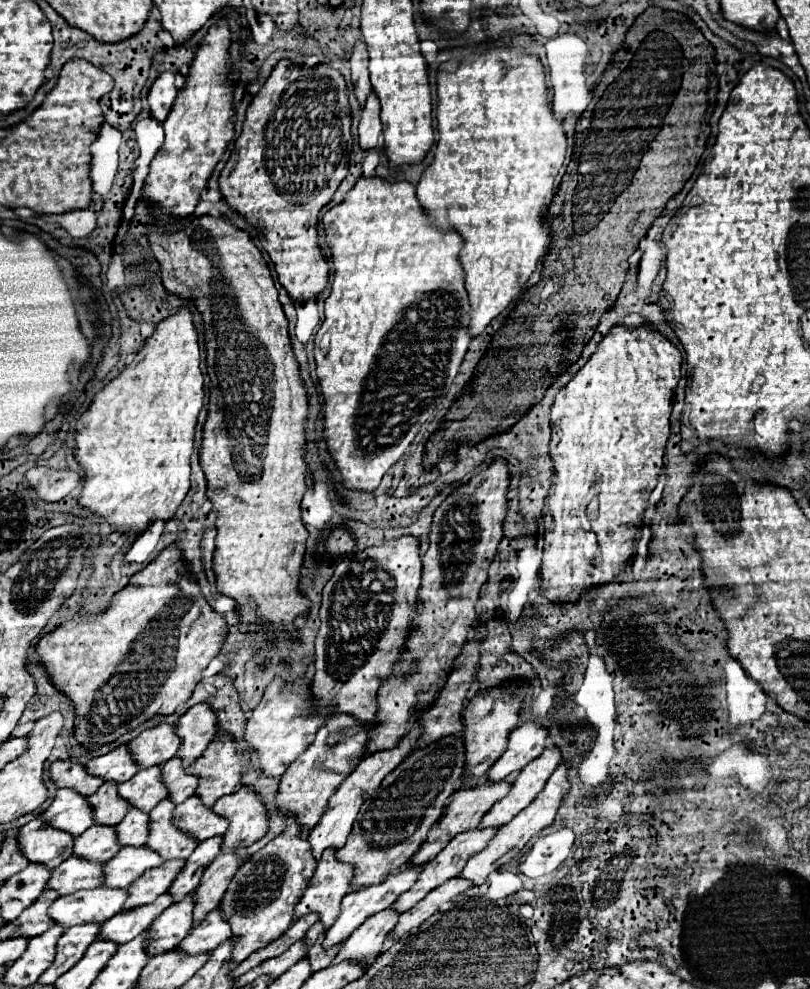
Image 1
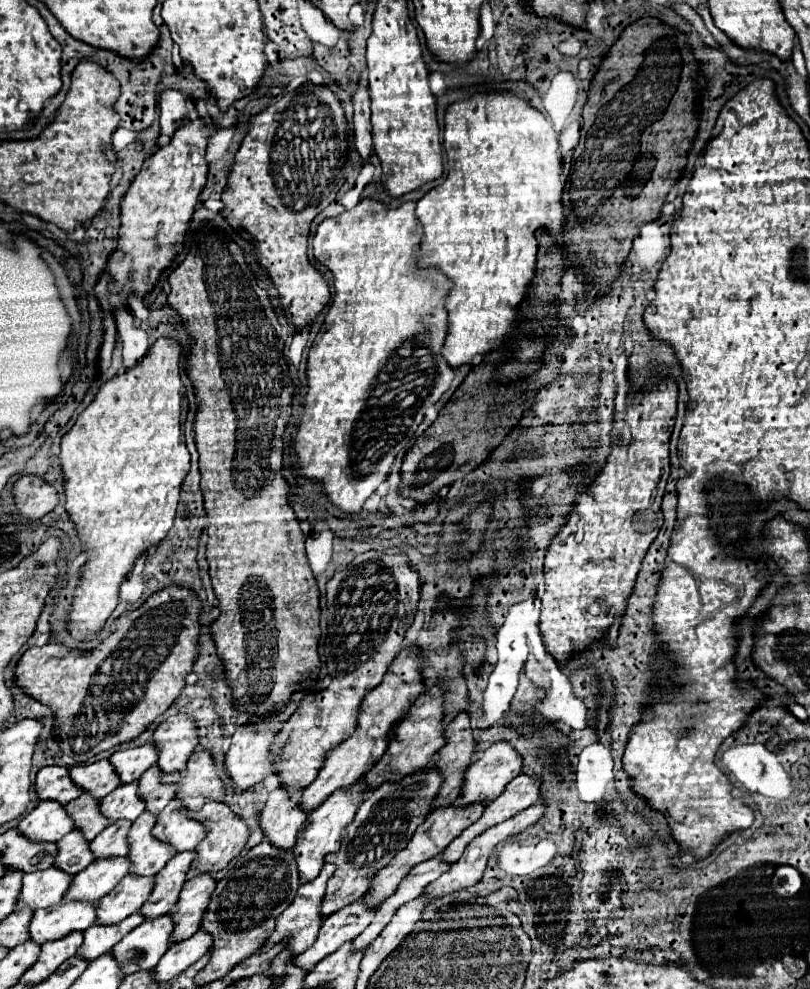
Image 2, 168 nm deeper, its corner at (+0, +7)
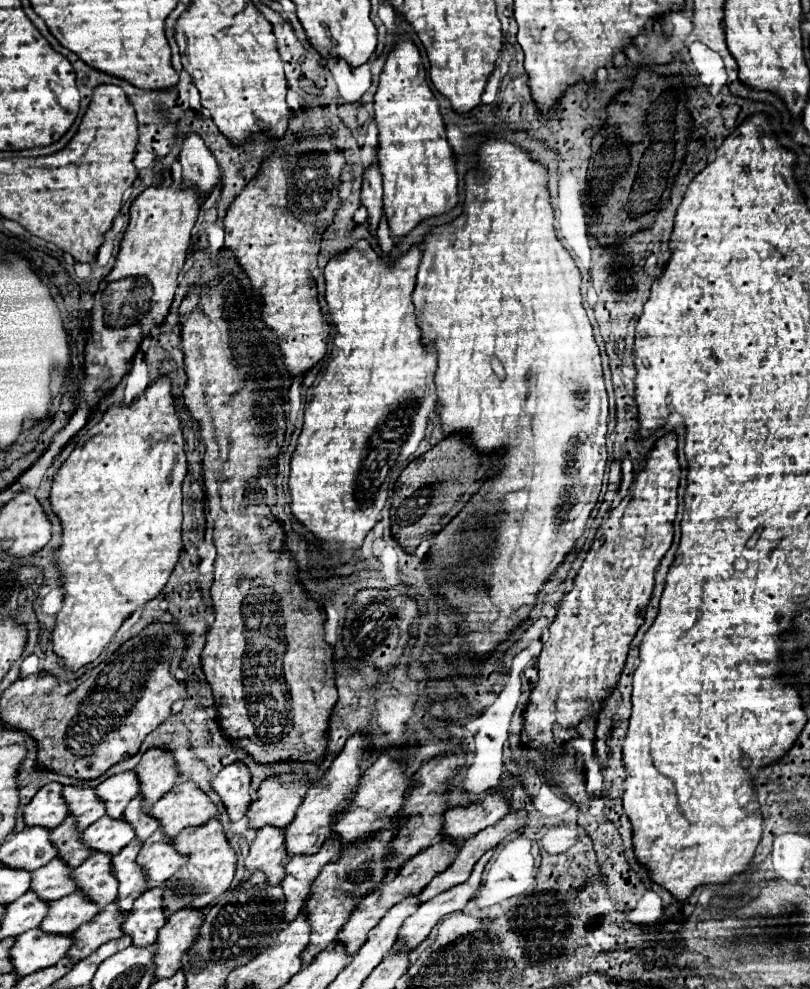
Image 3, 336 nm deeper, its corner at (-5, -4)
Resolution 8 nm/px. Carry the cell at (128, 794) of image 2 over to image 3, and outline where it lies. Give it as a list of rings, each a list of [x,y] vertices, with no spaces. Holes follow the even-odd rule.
[[[102,816],[80,834],[80,840],[88,848],[96,852],[108,852],[110,856],[114,856],[116,852],[120,852],[120,848],[130,844],[132,838],[134,838],[134,828],[128,822],[124,822],[122,818],[112,820],[108,816]]]

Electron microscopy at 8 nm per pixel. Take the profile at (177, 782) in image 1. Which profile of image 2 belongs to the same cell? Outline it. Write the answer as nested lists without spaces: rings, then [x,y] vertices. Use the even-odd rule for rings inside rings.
[[[153,765],[139,779],[139,795],[147,801],[147,811],[155,815],[163,811],[163,807],[175,797],[175,789],[179,787],[175,783],[163,783],[161,777],[163,771],[157,765]]]

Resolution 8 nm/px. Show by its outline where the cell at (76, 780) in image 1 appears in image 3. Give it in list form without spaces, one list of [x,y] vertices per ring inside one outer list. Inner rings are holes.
[[[56,782],[42,786],[38,794],[32,798],[32,802],[24,806],[22,816],[28,828],[32,826],[42,826],[48,830],[56,828],[56,824],[60,824],[68,816],[68,808],[62,798],[62,786]]]

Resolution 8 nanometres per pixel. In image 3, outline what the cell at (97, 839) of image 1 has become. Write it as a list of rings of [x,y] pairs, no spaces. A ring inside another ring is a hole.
[[[56,858],[48,862],[44,868],[38,868],[32,872],[32,886],[30,890],[40,896],[40,900],[60,900],[72,892],[76,892],[76,884],[68,878],[70,868],[64,864],[64,860]]]

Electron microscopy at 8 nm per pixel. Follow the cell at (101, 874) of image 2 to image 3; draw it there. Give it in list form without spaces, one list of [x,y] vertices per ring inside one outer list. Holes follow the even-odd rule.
[[[74,892],[70,896],[64,896],[52,904],[48,904],[48,916],[44,916],[40,930],[48,934],[72,934],[82,922],[92,920],[100,908],[92,904],[90,900],[84,900],[80,892]]]

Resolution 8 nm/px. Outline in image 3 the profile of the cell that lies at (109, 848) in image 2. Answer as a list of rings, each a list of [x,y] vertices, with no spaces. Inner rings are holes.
[[[96,852],[92,856],[88,856],[88,860],[84,860],[76,870],[70,872],[76,890],[92,900],[94,904],[98,904],[100,908],[104,904],[110,904],[116,900],[116,878],[112,876],[112,866],[110,866],[112,856]]]

